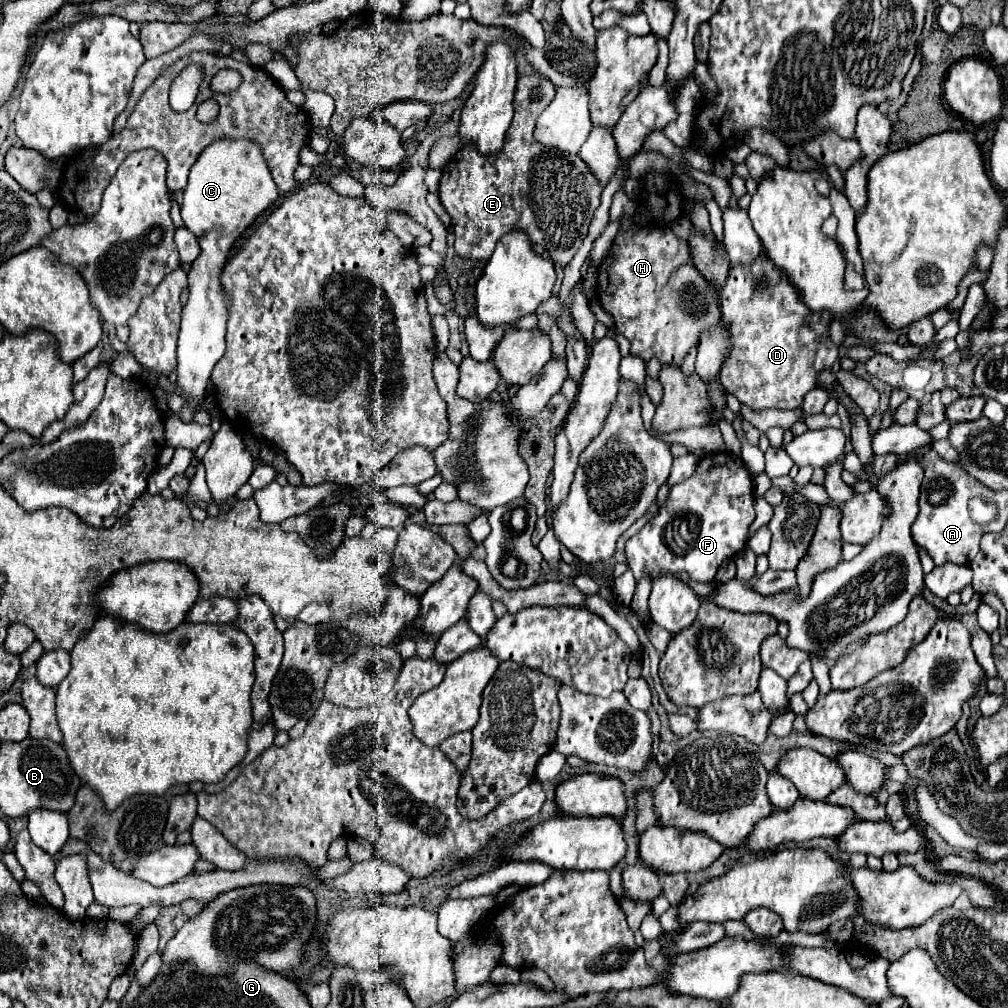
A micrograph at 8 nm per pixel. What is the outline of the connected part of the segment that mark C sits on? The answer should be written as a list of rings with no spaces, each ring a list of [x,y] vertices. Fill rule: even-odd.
[[[221,139],[215,141],[197,163],[191,167],[189,183],[183,193],[181,215],[185,227],[197,235],[201,255],[193,261],[187,273],[189,297],[181,313],[181,333],[177,343],[177,385],[193,397],[185,407],[199,409],[197,399],[205,395],[205,385],[215,363],[225,353],[225,331],[229,315],[229,297],[221,285],[223,267],[231,255],[235,241],[245,229],[279,197],[277,185],[267,169],[263,153],[247,139]]]

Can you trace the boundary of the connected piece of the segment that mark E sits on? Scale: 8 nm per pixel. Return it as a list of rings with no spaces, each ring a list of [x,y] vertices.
[[[521,75],[517,79],[517,89],[515,89],[515,117],[513,123],[505,135],[505,143],[501,151],[489,159],[482,156],[474,145],[469,145],[459,149],[441,169],[441,181],[439,181],[439,197],[447,213],[451,215],[453,221],[453,231],[455,231],[455,251],[463,259],[473,259],[473,261],[489,261],[493,255],[493,249],[497,241],[511,233],[511,231],[523,231],[527,233],[531,243],[537,243],[545,247],[547,257],[555,263],[565,267],[577,249],[581,247],[583,239],[587,237],[589,223],[593,219],[595,209],[599,207],[599,195],[601,195],[601,185],[599,179],[593,175],[593,171],[587,167],[579,155],[571,155],[567,151],[559,151],[553,147],[545,147],[533,137],[535,123],[543,109],[553,101],[557,87],[541,75]]]

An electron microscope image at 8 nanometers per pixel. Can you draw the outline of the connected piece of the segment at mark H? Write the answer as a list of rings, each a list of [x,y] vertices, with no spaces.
[[[671,227],[621,229],[599,265],[597,293],[601,307],[613,315],[617,333],[629,339],[631,355],[645,361],[659,357],[663,365],[681,367],[701,331],[719,319],[717,287],[695,269],[687,241],[679,239]]]

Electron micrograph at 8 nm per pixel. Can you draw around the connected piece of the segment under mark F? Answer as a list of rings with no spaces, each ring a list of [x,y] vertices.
[[[731,453],[705,455],[689,479],[671,487],[669,497],[659,509],[659,513],[637,535],[633,535],[627,541],[627,565],[633,571],[635,579],[641,579],[649,573],[653,573],[655,577],[663,577],[675,575],[677,571],[687,571],[697,581],[713,581],[719,565],[743,549],[749,525],[755,519],[753,499],[753,477],[741,457],[735,457]]]

